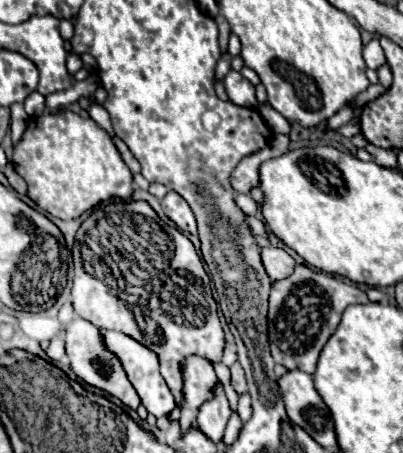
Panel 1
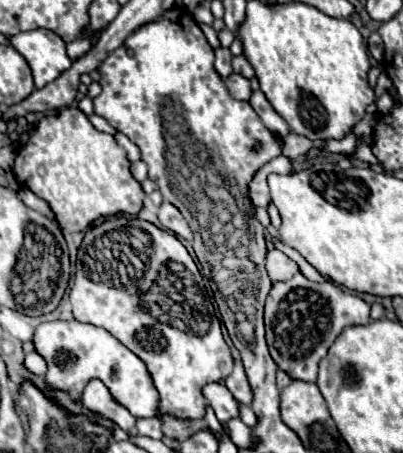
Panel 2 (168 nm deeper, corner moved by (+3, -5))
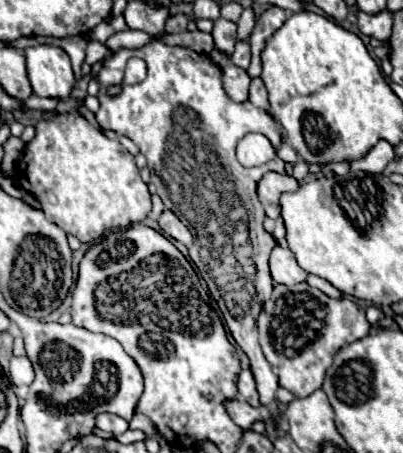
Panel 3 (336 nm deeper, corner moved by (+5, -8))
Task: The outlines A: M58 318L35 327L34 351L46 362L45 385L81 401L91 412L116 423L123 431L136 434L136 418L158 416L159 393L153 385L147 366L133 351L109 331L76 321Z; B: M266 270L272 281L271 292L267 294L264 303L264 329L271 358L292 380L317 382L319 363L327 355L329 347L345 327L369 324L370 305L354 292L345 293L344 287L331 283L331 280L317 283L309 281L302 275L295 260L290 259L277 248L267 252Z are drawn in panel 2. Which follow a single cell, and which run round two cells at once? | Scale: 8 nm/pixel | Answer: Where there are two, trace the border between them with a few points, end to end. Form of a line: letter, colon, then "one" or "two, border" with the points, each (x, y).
A: two, border (81, 400), (84, 387), (92, 379), (97, 379), (135, 418)
B: two, border (299, 272), (297, 271), (286, 280), (272, 282)

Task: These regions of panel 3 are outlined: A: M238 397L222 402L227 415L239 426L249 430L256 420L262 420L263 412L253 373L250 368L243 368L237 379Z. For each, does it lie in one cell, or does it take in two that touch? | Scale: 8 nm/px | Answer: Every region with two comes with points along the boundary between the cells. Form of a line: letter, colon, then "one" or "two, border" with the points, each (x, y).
A: two, border (238, 397), (249, 404), (260, 409)

